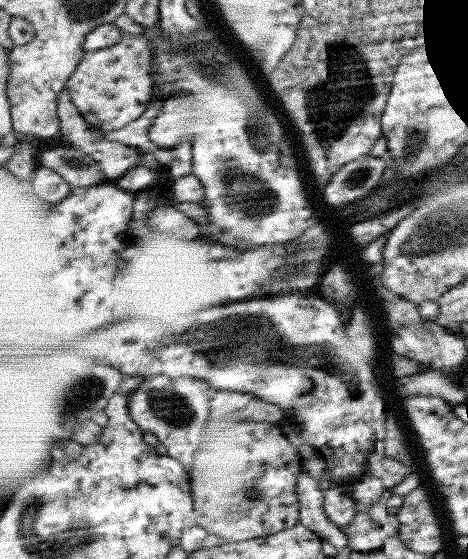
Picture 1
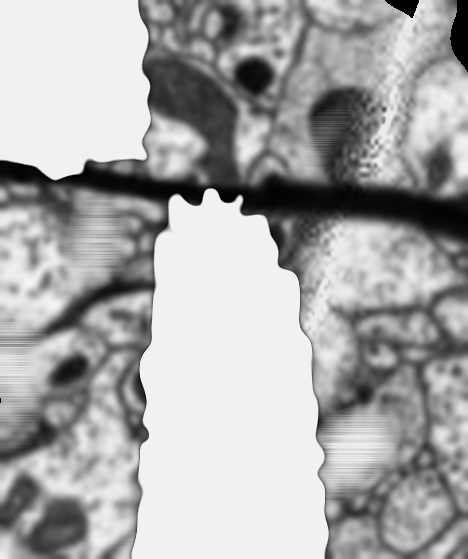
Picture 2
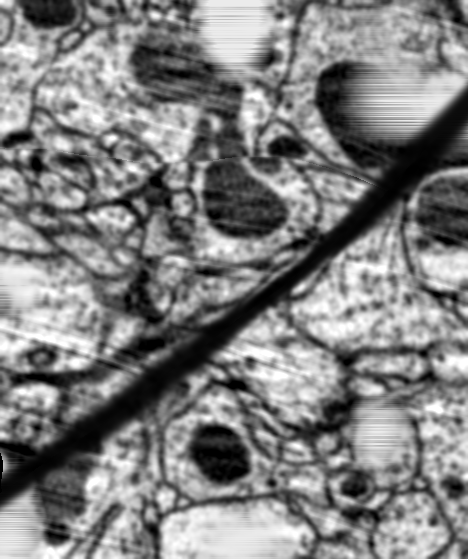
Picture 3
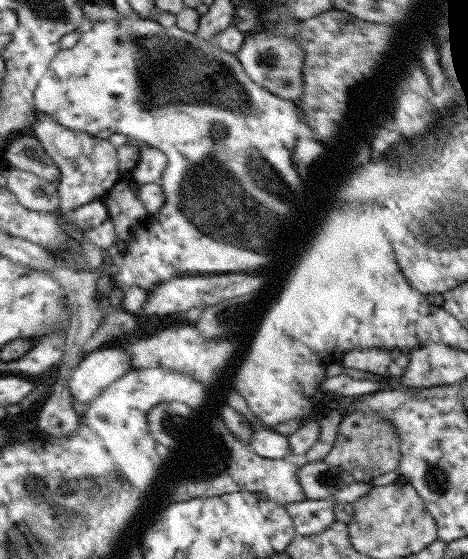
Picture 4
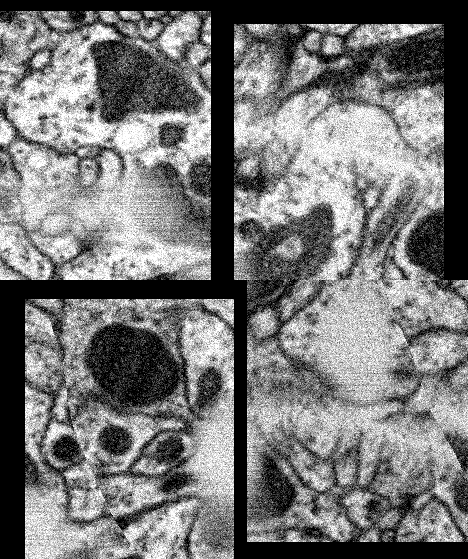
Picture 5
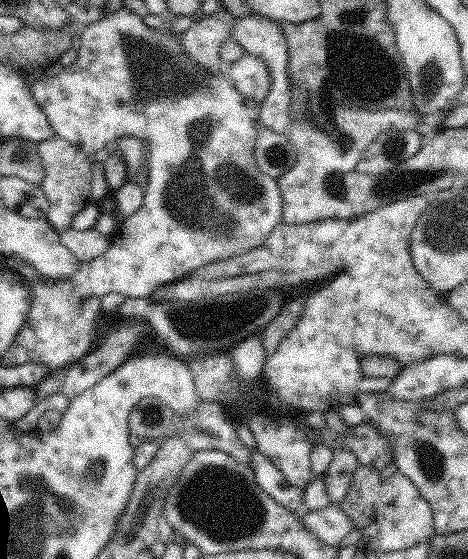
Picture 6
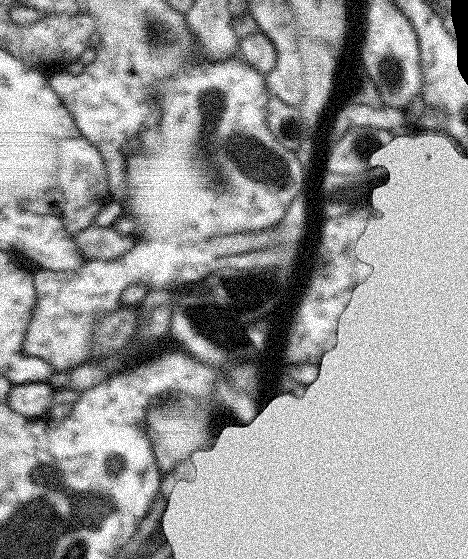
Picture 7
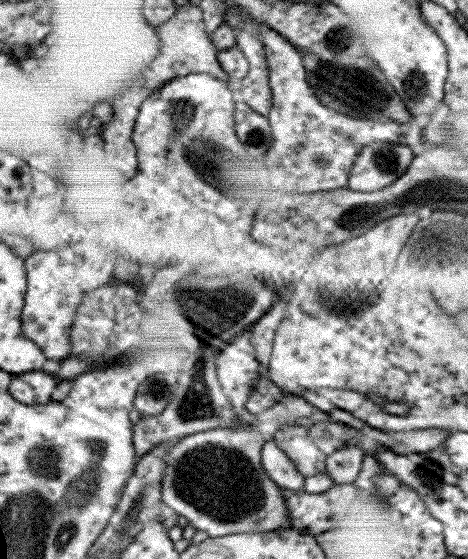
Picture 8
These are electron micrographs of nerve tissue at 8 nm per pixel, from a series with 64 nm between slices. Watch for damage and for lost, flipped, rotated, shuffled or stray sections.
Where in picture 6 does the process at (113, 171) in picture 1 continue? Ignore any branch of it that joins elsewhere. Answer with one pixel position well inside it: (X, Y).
(68, 183)

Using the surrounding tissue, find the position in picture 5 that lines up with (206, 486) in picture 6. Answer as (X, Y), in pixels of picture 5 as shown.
(430, 229)

